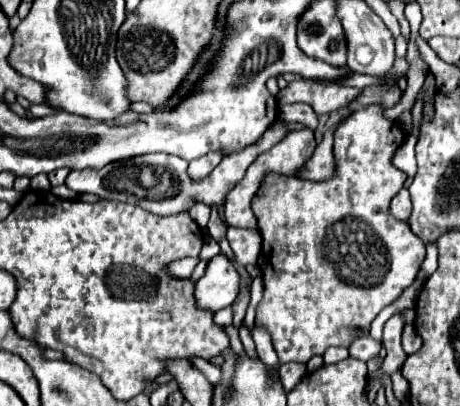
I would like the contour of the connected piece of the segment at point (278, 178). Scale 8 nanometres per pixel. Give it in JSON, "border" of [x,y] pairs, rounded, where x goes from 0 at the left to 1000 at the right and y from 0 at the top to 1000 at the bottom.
{"border":[[[802,259],[793,268],[772,273],[750,303],[741,303],[741,313],[728,323],[728,357],[724,357],[724,387],[728,387],[728,426],[724,436],[715,436],[711,446],[689,446],[689,451],[672,451],[672,446],[650,446],[650,441],[633,441],[633,436],[615,436],[615,431],[580,431],[559,470],[559,485],[550,490],[550,520],[559,530],[563,544],[563,574],[572,584],[572,608],[567,608],[567,628],[563,628],[563,658],[572,667],[572,736],[559,751],[559,781],[554,791],[576,800],[580,815],[589,820],[593,835],[593,855],[602,865],[607,894],[667,894],[680,874],[702,874],[702,865],[720,850],[741,850],[741,855],[759,855],[759,845],[776,830],[772,810],[802,810],[807,791],[824,776],[824,766],[833,756],[841,756],[854,736],[863,736],[872,727],[872,717],[880,707],[889,707],[911,663],[915,648],[924,638],[924,599],[889,564],[885,549],[872,549],[867,539],[859,539],[846,520],[846,490],[854,490],[854,480],[863,480],[863,470],[876,461],[885,431],[876,421],[867,421],[854,406],[854,382],[863,377],[863,367],[876,357],[880,347],[880,323],[850,293],[841,293],[833,283],[833,264],[828,259]]]}

